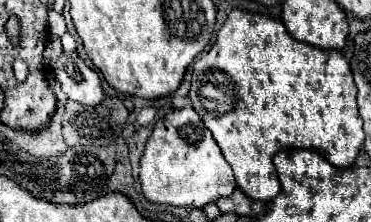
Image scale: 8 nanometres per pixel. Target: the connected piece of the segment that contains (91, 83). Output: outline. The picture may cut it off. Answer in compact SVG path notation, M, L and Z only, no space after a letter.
M63 51L55 63L55 77L71 101L95 107L103 99L97 71L85 65L77 51Z

